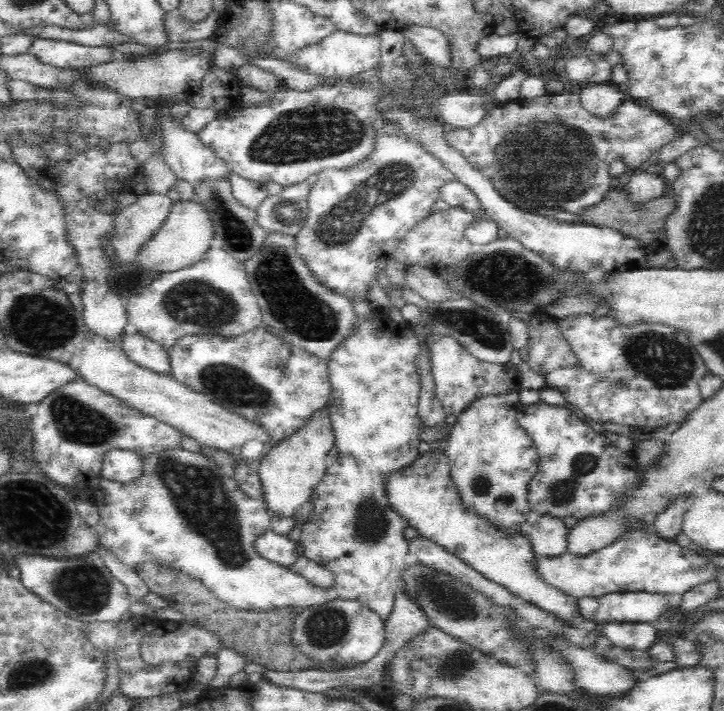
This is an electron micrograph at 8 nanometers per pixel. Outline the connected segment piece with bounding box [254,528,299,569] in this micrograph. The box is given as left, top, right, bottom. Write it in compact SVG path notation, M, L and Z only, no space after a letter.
M270 528L256 540L254 547L260 556L287 569L294 566L299 557L296 543L286 538L285 535L274 533Z

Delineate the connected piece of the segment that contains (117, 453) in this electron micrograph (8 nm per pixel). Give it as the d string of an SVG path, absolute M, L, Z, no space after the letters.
M111 448L102 455L101 477L111 481L128 482L141 471L141 456L133 450Z

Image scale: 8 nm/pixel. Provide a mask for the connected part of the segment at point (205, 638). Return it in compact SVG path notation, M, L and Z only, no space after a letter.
M187 621L172 632L161 630L145 637L142 657L149 666L160 666L167 662L183 661L183 658L200 659L207 652L215 653L222 650L222 643L216 635L198 629Z

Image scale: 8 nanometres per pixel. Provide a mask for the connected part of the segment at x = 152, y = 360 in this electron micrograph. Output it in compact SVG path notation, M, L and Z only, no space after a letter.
M129 331L124 334L120 345L138 366L158 374L171 374L170 353L159 344Z

